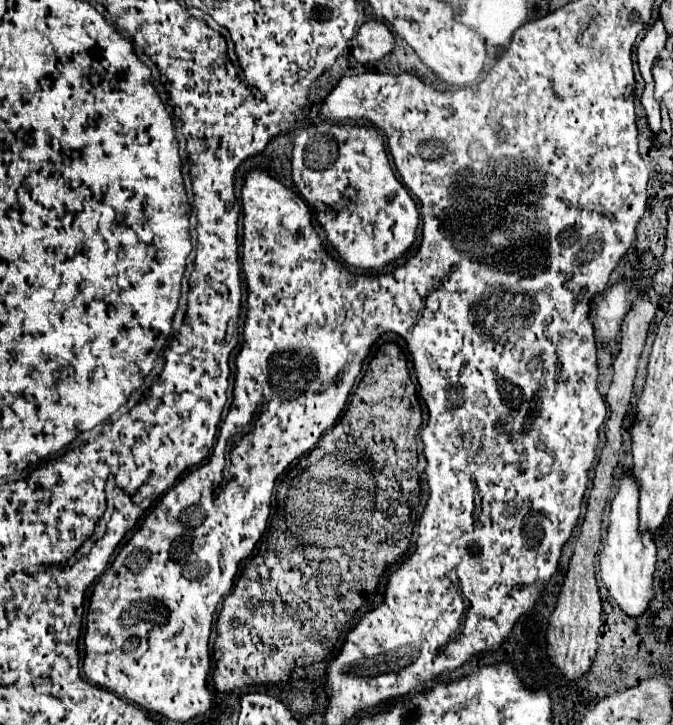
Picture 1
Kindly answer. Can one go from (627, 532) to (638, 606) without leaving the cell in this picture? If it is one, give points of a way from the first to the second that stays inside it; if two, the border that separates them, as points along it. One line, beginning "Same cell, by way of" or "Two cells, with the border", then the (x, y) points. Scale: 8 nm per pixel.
Same cell, by way of (630, 561)

